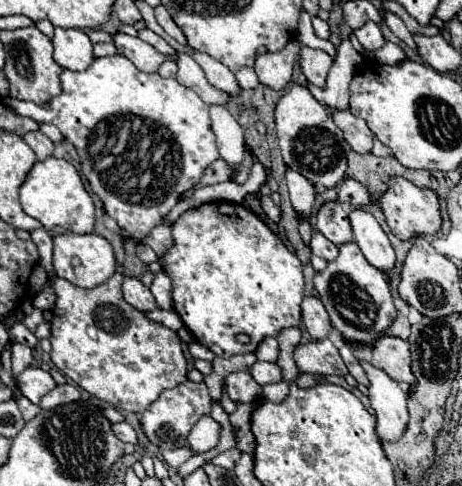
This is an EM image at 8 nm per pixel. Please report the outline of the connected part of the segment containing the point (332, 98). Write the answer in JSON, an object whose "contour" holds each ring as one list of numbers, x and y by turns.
{"contour":[[341,40,337,46,337,56,333,60,333,66,327,74,325,86,317,88,309,84,311,94,331,112,347,110,349,108,349,82,355,76,355,72,361,68,363,56,351,46,349,40]]}

